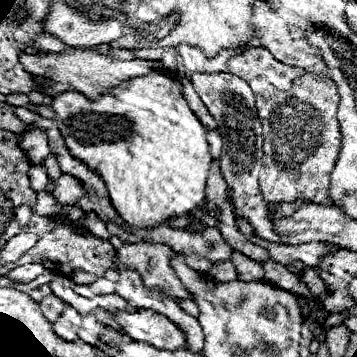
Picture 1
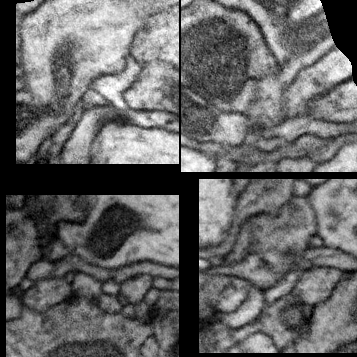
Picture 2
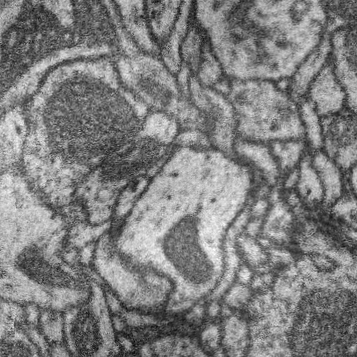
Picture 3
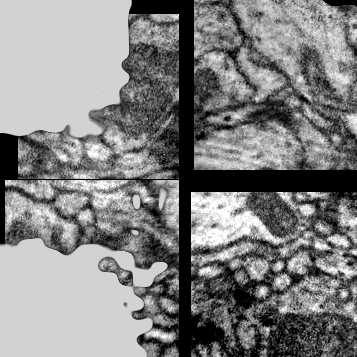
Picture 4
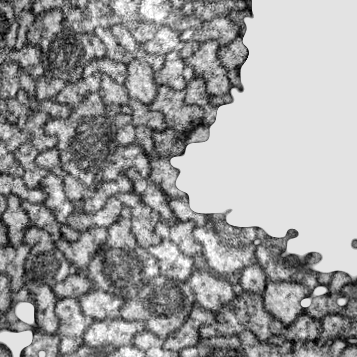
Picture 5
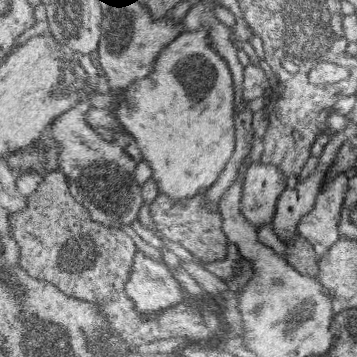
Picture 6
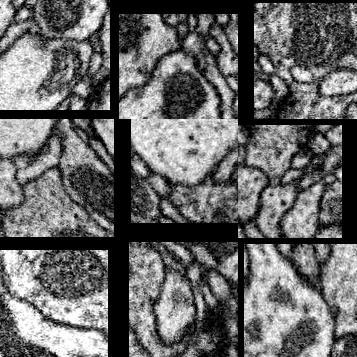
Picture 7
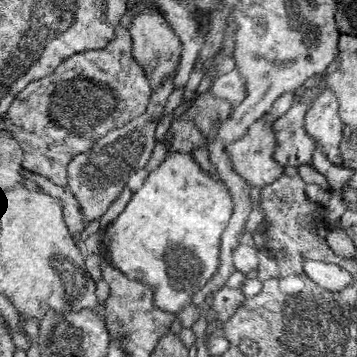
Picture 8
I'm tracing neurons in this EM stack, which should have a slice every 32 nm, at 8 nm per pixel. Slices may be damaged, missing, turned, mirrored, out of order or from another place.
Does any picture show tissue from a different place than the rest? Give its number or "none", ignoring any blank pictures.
5

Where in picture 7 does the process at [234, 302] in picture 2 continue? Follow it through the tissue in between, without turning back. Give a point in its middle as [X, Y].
[301, 159]

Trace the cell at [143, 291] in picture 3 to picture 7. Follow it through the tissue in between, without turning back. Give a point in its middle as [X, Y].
[138, 45]

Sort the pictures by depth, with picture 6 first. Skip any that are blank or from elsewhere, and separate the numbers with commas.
6, 7, 8, 1, 4, 2, 3

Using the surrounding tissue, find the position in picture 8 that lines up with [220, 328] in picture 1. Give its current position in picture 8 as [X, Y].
[294, 65]

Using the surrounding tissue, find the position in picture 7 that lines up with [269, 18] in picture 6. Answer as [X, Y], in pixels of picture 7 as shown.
[278, 29]

